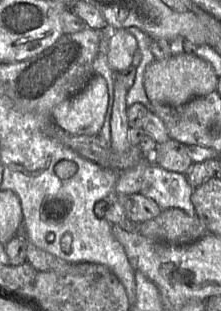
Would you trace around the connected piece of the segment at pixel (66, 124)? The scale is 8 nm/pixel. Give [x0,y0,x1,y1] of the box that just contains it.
[52,74,109,135]

